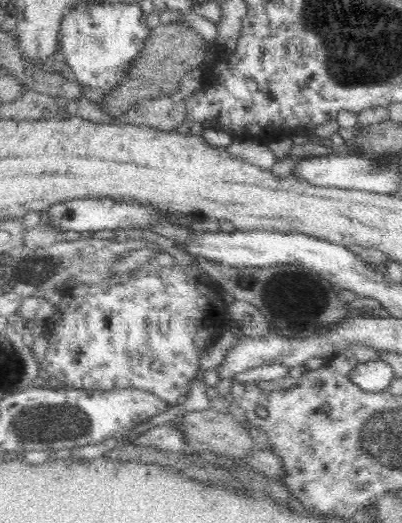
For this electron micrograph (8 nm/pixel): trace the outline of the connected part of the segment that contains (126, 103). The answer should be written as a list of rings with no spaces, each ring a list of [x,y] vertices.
[[[184,22],[159,24],[148,34],[144,48],[129,68],[129,76],[111,94],[105,95],[102,109],[111,117],[119,117],[130,112],[142,100],[178,93],[184,75],[201,67],[206,60],[207,45],[207,40]]]

